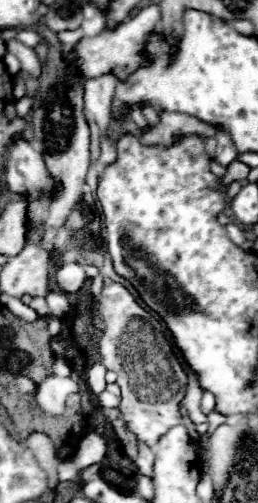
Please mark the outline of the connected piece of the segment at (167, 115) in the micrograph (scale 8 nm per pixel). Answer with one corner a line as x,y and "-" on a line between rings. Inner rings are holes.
160,112
158,124
148,124
148,130
140,136
144,144
162,144
170,146
178,136
200,134
204,138
212,138
216,134
216,126
206,124
194,116
180,112

